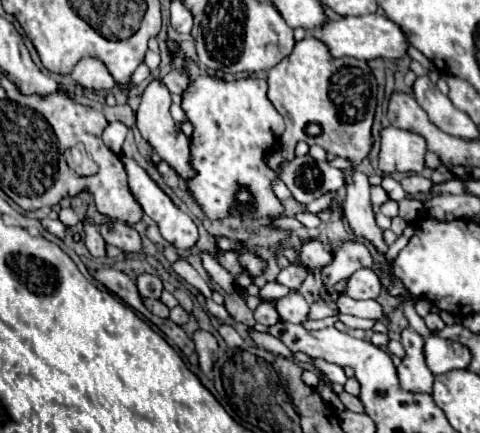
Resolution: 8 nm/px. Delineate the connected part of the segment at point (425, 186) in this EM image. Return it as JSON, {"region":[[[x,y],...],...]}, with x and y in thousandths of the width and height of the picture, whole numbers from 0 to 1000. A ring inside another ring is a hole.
{"region":[[[850,404],[838,413],[838,432],[854,455],[871,455],[875,446],[892,446],[900,432],[900,418],[879,404]]]}

